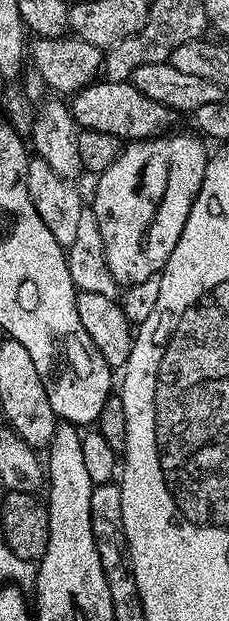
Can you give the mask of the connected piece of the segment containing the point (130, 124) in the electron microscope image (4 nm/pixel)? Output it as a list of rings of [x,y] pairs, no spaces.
[[[98,79],[92,85],[84,85],[78,93],[72,95],[71,108],[73,120],[81,129],[103,131],[126,142],[147,141],[151,137],[168,134],[174,128],[173,110],[163,107],[163,103],[155,103],[155,99],[147,99],[147,95],[143,95],[129,81]]]

